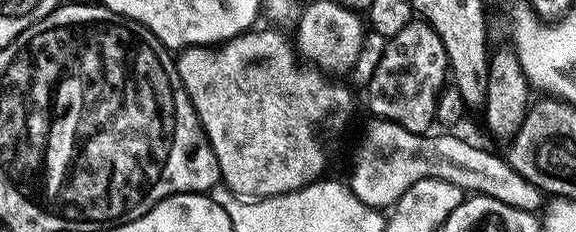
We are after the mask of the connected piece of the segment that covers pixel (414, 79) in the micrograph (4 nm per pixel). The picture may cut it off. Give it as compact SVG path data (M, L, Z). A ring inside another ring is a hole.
M413 20L398 32L398 36L387 39L384 55L366 85L368 106L377 119L423 135L431 131L436 122L436 101L449 74L446 48L438 32L423 20Z

